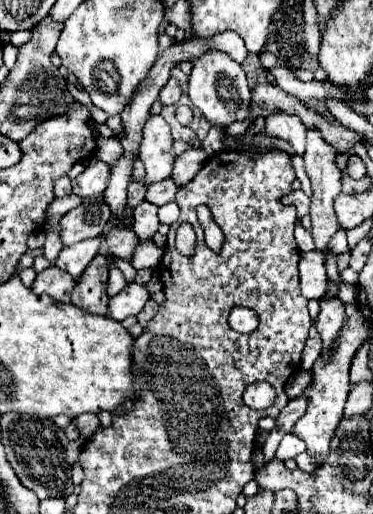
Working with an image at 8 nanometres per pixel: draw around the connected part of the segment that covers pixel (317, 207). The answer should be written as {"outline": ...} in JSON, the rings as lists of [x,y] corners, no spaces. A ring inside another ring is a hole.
{"outline":[[[309,129],[307,131],[307,149],[305,149],[303,161],[305,161],[305,171],[307,171],[311,185],[313,185],[313,197],[311,197],[313,229],[311,229],[311,235],[313,235],[313,241],[315,241],[315,249],[325,249],[329,239],[333,237],[333,233],[339,229],[339,223],[337,223],[337,217],[335,217],[335,211],[333,211],[333,201],[341,193],[341,173],[335,165],[335,157],[337,157],[337,153],[333,151],[331,145],[327,145],[321,139],[319,131]]]}

